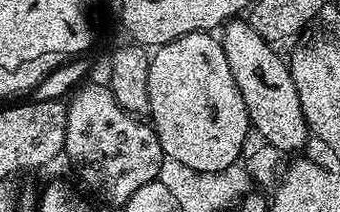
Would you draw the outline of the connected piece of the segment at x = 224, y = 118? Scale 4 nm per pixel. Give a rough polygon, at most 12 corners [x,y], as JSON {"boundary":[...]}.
{"boundary":[[212,32],[156,46],[147,113],[166,158],[239,161],[249,112]]}

